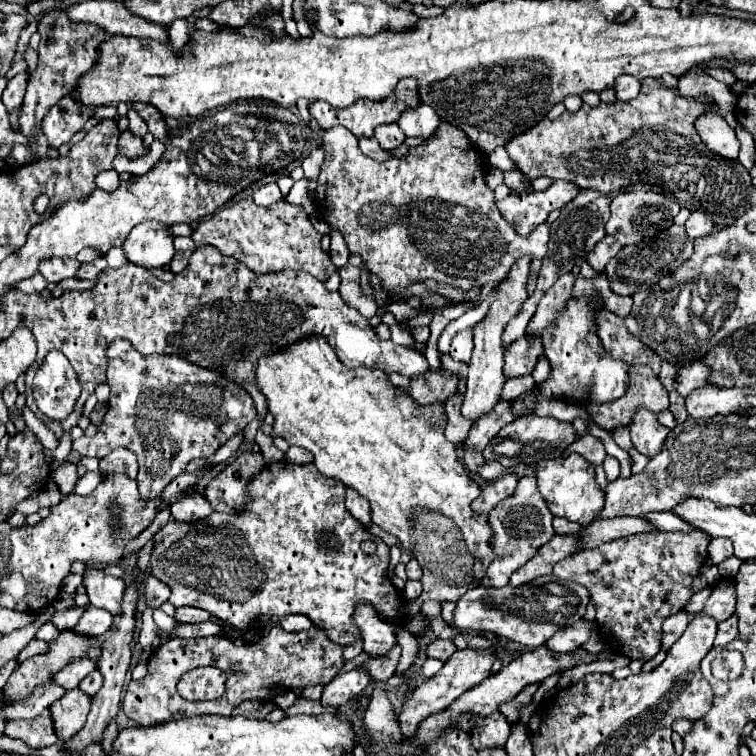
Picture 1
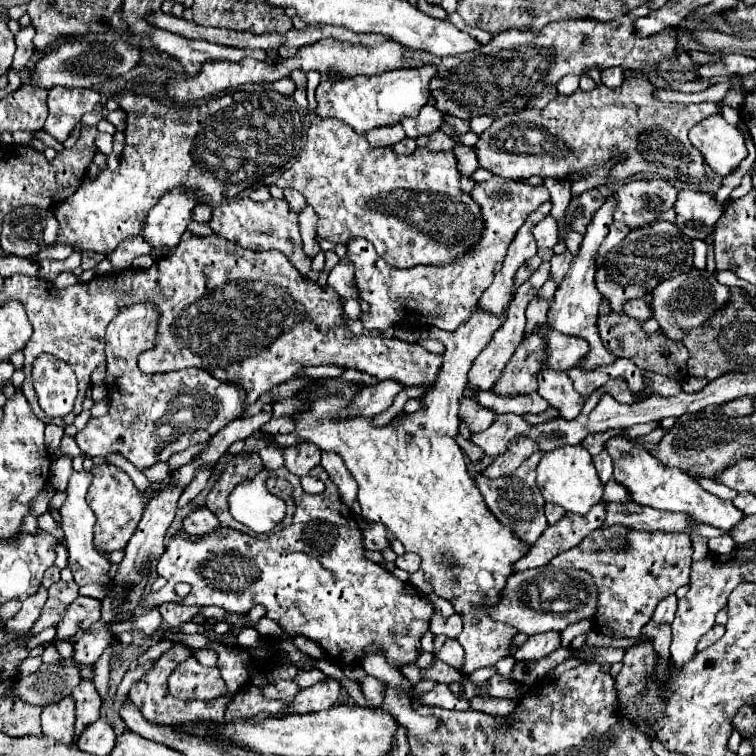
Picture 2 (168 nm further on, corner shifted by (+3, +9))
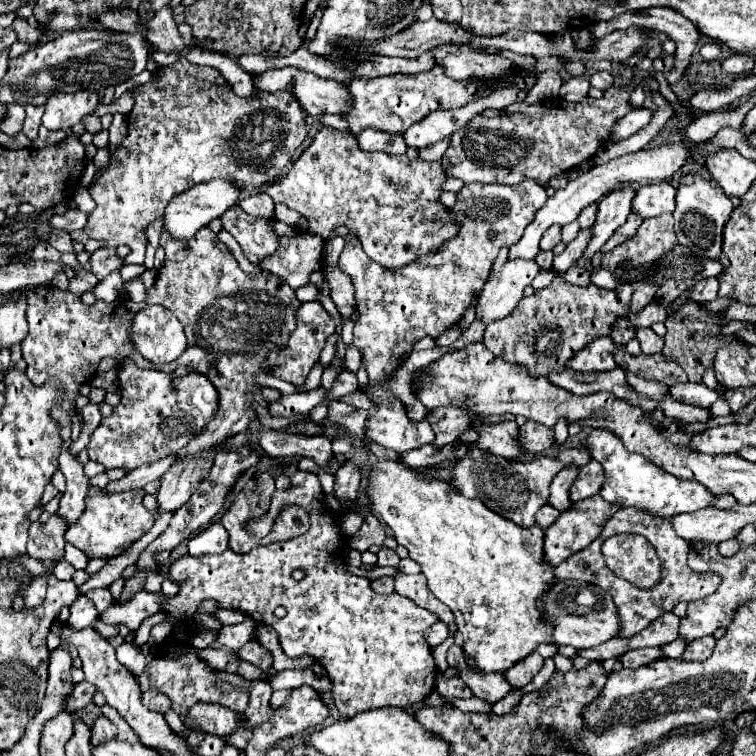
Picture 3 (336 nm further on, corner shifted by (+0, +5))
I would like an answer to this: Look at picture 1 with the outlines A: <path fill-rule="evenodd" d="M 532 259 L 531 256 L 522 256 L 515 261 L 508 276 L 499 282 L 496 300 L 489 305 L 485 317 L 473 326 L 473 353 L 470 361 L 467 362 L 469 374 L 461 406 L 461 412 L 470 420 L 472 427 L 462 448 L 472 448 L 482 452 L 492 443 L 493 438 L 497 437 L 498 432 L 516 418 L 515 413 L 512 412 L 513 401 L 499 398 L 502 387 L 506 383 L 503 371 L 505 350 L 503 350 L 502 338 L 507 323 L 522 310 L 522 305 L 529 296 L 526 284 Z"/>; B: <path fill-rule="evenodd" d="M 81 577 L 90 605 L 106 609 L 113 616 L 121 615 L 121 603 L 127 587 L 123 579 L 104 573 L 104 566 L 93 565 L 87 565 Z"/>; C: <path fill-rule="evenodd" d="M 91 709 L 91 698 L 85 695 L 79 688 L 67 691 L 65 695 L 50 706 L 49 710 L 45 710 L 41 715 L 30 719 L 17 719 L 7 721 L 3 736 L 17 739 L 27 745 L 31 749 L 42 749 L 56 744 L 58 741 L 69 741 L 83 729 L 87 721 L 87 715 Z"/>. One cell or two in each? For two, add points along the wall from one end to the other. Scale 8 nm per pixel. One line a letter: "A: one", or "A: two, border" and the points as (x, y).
A: two, border (499, 398), (489, 411), (472, 423)
B: one
C: two, border (49, 710), (54, 733), (59, 740)

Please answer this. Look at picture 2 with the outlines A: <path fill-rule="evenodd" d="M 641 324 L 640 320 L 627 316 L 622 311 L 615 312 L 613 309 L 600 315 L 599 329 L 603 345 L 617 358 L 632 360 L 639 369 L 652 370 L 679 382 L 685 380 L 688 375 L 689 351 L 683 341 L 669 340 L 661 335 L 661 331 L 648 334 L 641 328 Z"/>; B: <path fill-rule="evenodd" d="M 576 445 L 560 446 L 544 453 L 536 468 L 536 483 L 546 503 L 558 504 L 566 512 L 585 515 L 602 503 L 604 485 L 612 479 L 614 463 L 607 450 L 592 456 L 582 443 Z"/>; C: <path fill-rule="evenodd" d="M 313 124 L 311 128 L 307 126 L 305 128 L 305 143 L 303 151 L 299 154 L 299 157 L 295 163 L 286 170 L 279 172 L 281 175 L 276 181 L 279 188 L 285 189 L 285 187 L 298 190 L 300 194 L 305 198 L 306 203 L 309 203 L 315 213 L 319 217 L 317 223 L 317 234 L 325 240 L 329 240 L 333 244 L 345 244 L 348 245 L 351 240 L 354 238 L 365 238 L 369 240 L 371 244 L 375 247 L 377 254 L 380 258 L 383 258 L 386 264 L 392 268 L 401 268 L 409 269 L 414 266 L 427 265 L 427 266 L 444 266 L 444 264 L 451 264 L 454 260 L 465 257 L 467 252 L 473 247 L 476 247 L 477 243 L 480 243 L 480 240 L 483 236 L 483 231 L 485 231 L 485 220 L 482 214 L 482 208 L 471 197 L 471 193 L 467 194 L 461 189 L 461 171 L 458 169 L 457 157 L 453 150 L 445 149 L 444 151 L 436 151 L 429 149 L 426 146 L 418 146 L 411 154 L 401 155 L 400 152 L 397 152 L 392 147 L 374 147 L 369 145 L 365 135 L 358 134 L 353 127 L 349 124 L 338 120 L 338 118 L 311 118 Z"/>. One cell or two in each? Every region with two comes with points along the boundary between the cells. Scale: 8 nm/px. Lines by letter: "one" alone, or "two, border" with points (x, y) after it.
A: one
B: two, border (592, 456), (591, 459), (596, 473), (604, 484)
C: one

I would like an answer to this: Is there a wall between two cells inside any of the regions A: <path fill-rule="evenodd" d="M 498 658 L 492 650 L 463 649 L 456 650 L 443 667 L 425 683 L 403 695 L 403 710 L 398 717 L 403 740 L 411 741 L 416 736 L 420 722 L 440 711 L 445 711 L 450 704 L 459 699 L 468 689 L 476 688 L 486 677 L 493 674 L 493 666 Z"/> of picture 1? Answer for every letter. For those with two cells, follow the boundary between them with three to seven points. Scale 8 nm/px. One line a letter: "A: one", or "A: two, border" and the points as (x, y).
A: one

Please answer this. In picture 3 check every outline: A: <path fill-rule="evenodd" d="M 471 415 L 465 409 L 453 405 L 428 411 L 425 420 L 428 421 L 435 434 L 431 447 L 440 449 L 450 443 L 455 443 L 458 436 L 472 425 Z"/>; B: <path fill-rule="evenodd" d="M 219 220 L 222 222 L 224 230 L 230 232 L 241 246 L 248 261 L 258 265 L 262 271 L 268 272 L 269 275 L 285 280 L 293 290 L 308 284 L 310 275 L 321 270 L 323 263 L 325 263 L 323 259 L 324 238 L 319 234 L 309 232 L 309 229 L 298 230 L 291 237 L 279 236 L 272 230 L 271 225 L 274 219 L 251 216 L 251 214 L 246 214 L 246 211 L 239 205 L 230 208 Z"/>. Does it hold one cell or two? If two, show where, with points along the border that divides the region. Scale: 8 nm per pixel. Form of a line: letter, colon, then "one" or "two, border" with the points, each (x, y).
A: one
B: two, border (279, 236), (275, 249), (256, 264)

